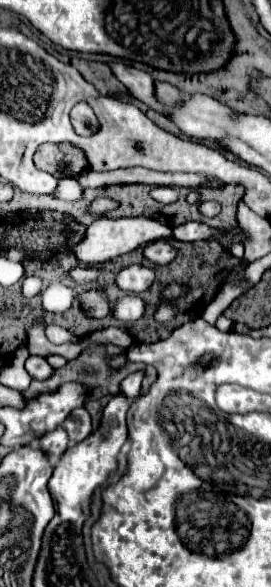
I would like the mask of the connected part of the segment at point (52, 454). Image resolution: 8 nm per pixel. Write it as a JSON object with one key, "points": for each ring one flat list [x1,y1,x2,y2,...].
{"points":[[54,429,50,433,44,433,40,437,40,447,46,451,46,455,50,457,52,463,58,461,60,455,64,455,64,451,68,449,68,437,66,437,66,431,64,429]]}

